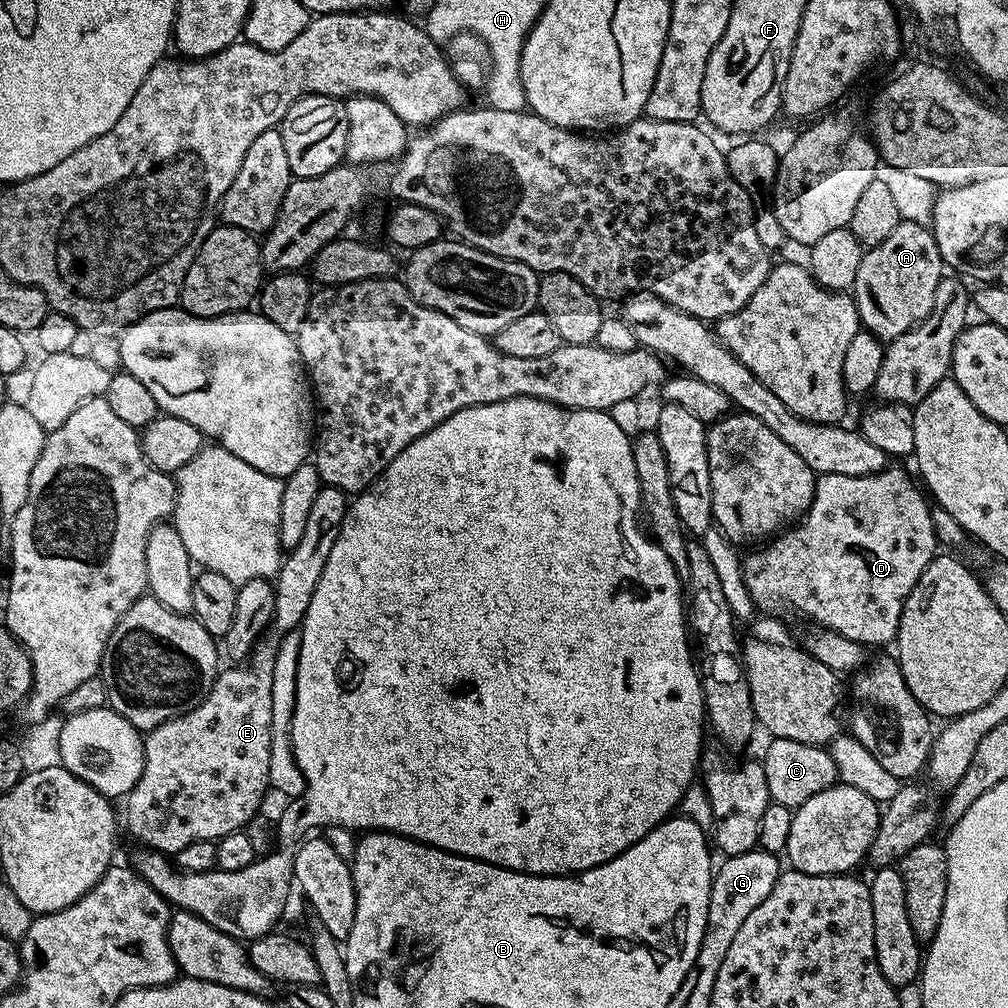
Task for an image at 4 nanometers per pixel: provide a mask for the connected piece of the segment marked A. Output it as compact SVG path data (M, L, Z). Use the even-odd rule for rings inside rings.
M901 220L898 226L894 226L894 231L890 233L890 238L886 238L886 242L865 251L858 266L854 299L861 325L881 342L897 340L903 332L908 332L915 324L925 320L932 309L934 290L938 290L938 282L945 279L945 276L946 265L938 254L938 242L934 242L931 231L925 225Z

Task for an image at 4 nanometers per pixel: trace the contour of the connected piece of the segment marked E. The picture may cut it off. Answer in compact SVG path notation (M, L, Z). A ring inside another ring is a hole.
M321 486L318 490L318 498L314 498L310 506L310 514L306 517L306 526L302 526L302 538L298 538L298 546L294 546L283 557L282 563L274 576L274 619L270 625L270 630L257 640L252 647L250 661L252 668L228 668L217 675L216 681L212 683L210 694L206 694L204 701L198 706L188 708L177 714L173 720L167 720L165 724L160 724L144 736L144 765L142 774L138 782L133 786L132 791L126 797L128 803L128 828L133 836L141 840L140 844L145 849L151 849L163 854L175 854L181 852L190 842L202 842L203 840L221 840L226 834L241 831L252 821L261 811L260 803L264 800L264 795L270 792L270 748L271 748L271 676L274 674L274 662L280 657L280 641L288 632L299 629L304 622L306 610L310 610L310 598L314 598L314 590L318 586L318 578L322 578L322 570L326 570L326 562L330 558L330 550L334 550L334 542L340 533L340 527L344 521L344 516L348 512L349 497L340 488L330 488Z

